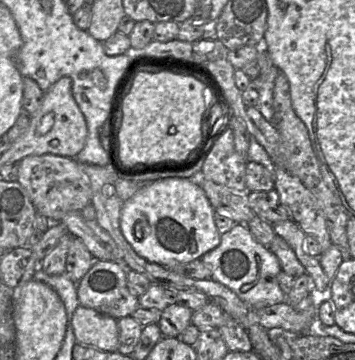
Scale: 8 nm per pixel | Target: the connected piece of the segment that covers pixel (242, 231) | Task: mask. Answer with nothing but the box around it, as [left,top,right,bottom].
[201,223,286,307]

